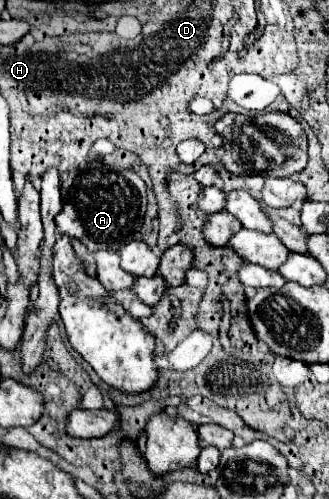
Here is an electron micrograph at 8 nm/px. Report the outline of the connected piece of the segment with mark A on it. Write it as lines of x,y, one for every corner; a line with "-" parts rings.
102,162
88,164
80,172
70,172
66,176
66,182
62,182
62,202
64,208
60,216
56,216
56,226
60,234
66,234
70,238
78,238
90,252
98,250
120,250
128,240
134,240
142,228
144,212
146,212
146,184
142,178
130,170
120,170

